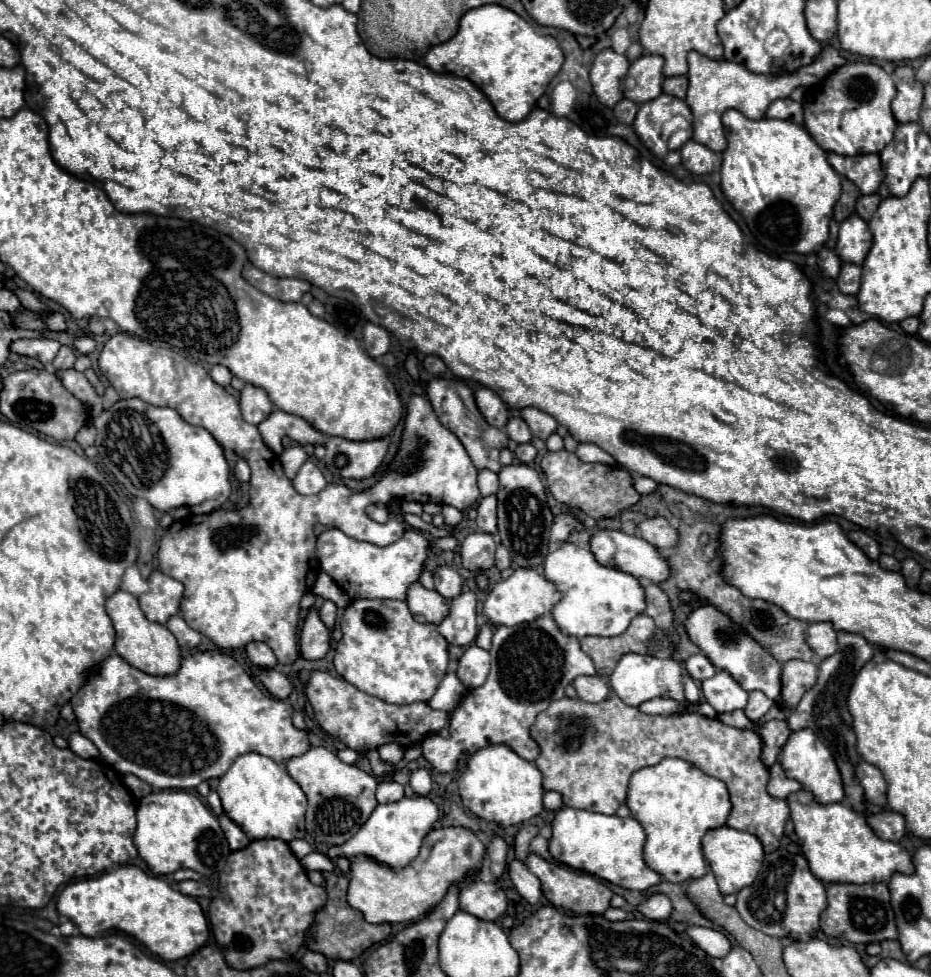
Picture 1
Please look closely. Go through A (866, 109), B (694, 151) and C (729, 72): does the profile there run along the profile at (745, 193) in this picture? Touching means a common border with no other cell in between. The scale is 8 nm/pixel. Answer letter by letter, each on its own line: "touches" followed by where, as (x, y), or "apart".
A: touches (814, 140)
B: touches (721, 163)
C: touches (739, 112)

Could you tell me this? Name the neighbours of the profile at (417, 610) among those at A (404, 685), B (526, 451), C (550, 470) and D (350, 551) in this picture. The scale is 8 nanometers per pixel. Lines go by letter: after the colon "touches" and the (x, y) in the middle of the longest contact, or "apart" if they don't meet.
A: touches (414, 618)
B: apart
C: apart
D: touches (409, 588)

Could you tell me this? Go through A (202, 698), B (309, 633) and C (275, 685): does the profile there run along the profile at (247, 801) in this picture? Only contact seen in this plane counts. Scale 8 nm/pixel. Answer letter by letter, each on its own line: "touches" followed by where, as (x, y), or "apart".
A: touches (250, 752)
B: apart
C: apart

